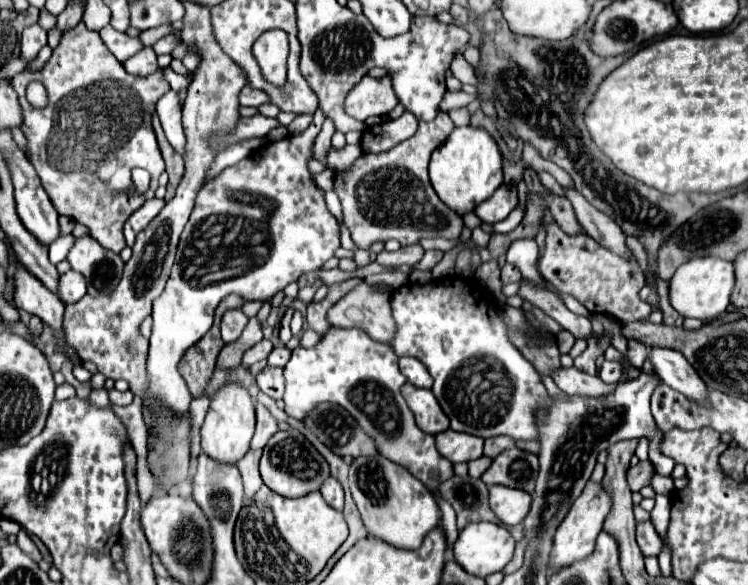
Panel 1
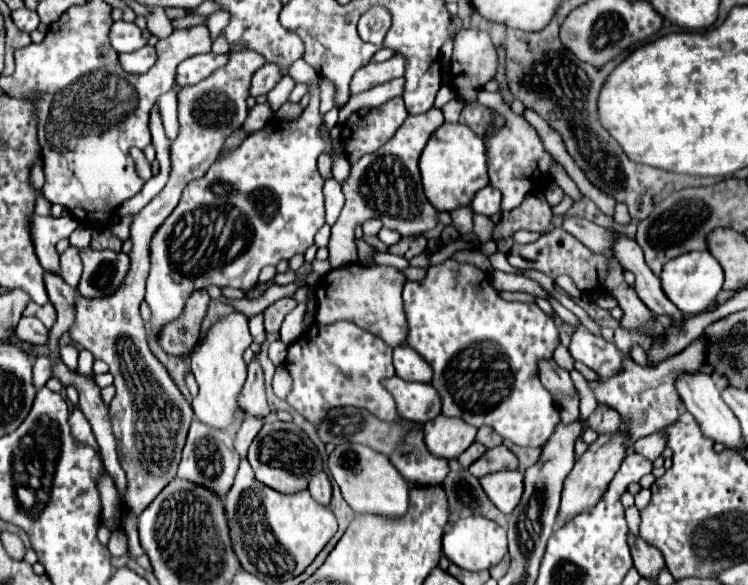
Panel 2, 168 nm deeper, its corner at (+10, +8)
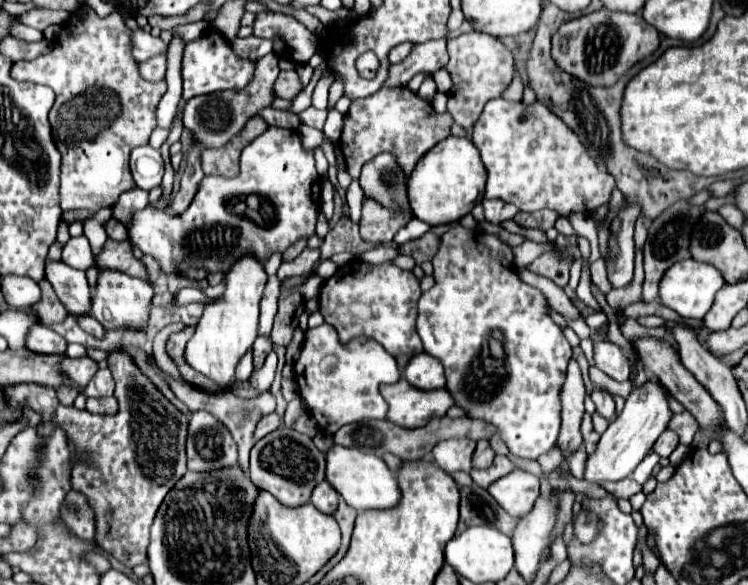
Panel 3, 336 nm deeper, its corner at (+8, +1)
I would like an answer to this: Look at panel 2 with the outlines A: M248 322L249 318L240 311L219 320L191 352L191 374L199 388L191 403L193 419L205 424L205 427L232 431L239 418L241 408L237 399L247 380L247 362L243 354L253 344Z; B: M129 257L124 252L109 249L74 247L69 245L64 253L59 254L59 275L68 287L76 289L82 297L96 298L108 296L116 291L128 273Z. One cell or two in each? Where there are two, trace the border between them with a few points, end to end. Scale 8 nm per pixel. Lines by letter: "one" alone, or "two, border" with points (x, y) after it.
A: one
B: two, border (78, 248), (76, 252), (80, 258), (82, 270), (76, 289)

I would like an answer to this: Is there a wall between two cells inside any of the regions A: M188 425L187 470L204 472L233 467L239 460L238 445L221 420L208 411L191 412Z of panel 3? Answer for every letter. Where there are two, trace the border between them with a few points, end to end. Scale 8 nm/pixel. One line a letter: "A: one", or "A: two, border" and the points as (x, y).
A: one

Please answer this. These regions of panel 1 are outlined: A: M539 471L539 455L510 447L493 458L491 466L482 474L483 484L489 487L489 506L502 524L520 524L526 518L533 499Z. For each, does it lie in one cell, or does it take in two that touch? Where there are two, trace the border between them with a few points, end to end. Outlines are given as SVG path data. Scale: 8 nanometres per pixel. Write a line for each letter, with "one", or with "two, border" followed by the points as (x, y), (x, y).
A: two, border (488, 486), (501, 484), (503, 486), (516, 487), (532, 495)

